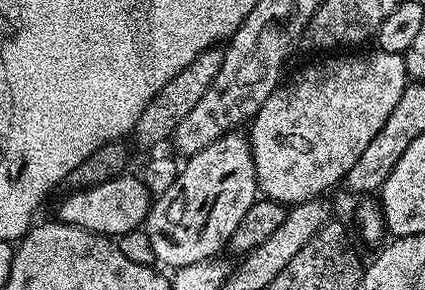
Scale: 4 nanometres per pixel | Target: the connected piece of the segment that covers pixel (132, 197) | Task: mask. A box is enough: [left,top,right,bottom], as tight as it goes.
[55,175,151,239]

